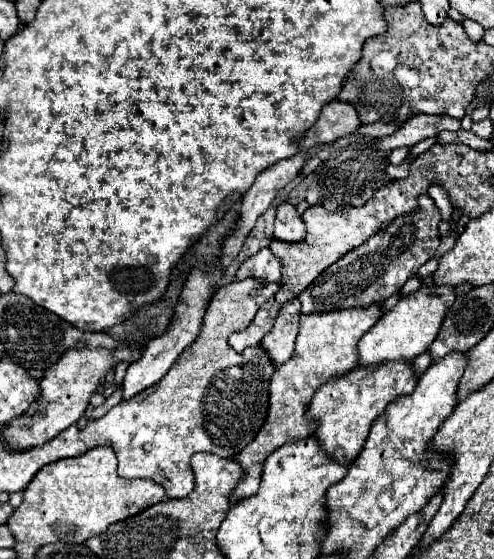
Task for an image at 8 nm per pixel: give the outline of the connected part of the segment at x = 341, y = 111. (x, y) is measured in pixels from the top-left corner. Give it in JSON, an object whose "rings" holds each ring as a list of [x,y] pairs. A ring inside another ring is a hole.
{"rings":[[[332,100],[322,108],[316,124],[304,134],[304,138],[300,138],[300,150],[308,150],[320,144],[332,144],[334,140],[356,132],[358,126],[358,114],[350,104]]]}

